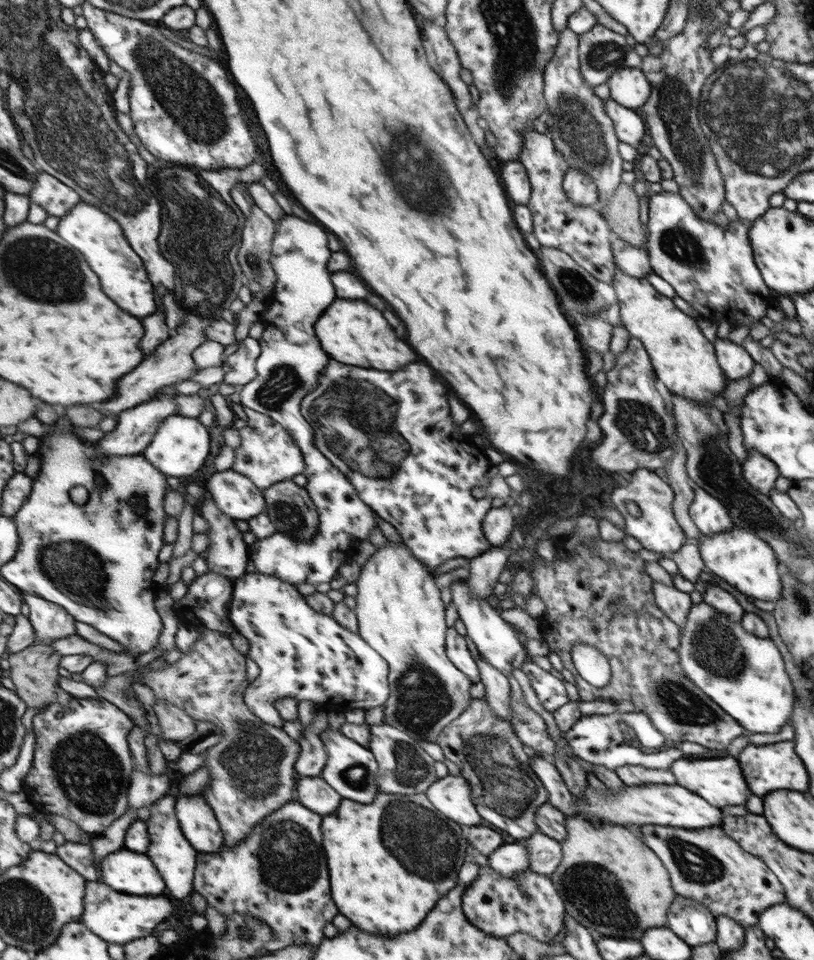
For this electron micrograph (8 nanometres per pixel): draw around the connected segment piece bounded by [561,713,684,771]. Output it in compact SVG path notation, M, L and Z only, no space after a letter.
M617 713L580 716L580 719L573 724L570 730L561 731L562 739L580 760L588 764L599 764L611 771L615 771L615 769L624 765L638 765L649 769L666 770L671 767L671 762L684 757L681 750L677 747L667 748L667 750L661 750L661 752L644 754L644 752L640 752L633 746L627 746L623 741L619 727L617 727L617 719Z

